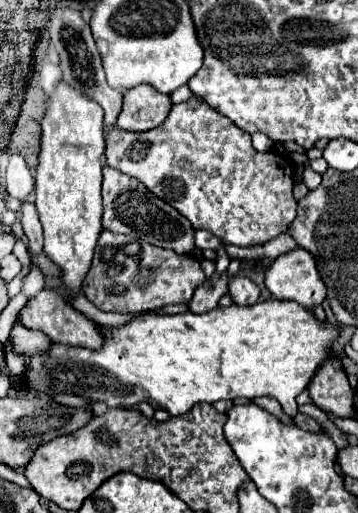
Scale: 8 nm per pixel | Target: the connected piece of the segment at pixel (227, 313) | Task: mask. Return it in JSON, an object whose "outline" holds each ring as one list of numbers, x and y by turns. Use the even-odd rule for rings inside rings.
{"outline":[[267,299,251,307,217,307,207,313,181,313,181,315,159,315,143,313,131,321,107,327,99,325,103,335,101,349,83,349,53,343,45,353,29,357,25,371,23,395,47,397,53,395,81,395,87,401,103,401,107,407,137,409,141,401,153,405,153,409,165,409,171,417,185,415,197,403,215,403,219,399,235,397,275,397,285,413,294,418,297,415,295,397,307,387,317,367,327,359,327,349,337,337,337,327,319,323,307,309,295,301]]}

